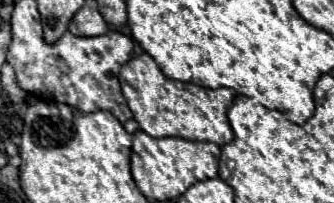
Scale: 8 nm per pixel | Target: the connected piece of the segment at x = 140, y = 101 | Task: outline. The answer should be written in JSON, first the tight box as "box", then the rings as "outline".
{"box":[120,54,236,146],"outline":[[[148,54],[130,58],[120,70],[122,94],[128,102],[128,108],[134,114],[134,120],[140,128],[154,138],[178,136],[184,140],[206,140],[218,146],[228,144],[234,134],[228,124],[228,108],[236,96],[230,88],[204,88],[190,82],[178,82],[166,78],[156,62]]]}

